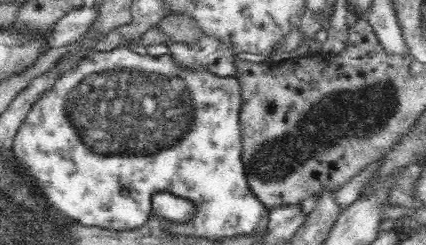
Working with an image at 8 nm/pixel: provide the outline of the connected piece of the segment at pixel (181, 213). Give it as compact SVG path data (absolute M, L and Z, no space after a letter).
M168 190L154 191L151 195L150 208L156 214L162 215L167 223L183 226L191 222L197 211L194 202Z

